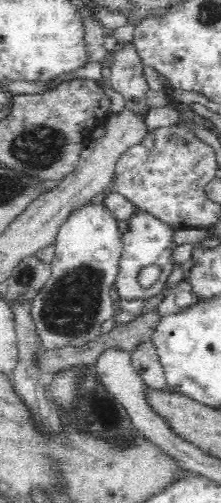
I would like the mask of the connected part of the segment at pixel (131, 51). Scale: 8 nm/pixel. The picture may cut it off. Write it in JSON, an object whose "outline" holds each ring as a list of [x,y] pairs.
{"outline":[[[133,43],[116,48],[116,58],[111,64],[110,85],[120,92],[125,100],[145,102],[149,90],[144,64],[139,61]]]}

